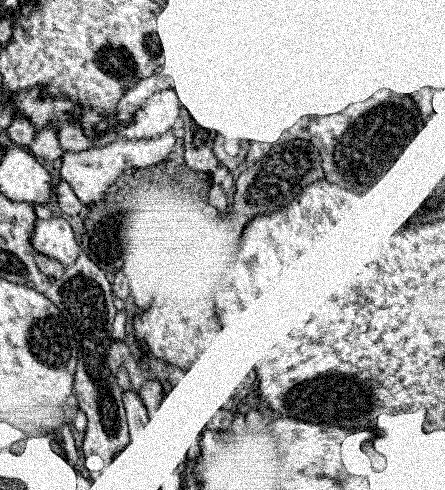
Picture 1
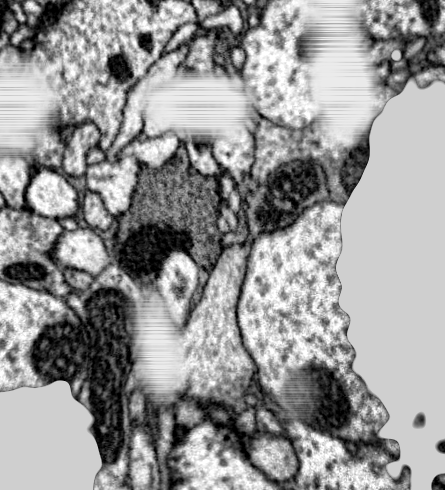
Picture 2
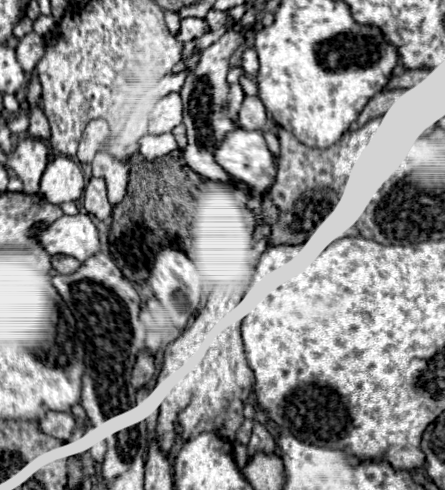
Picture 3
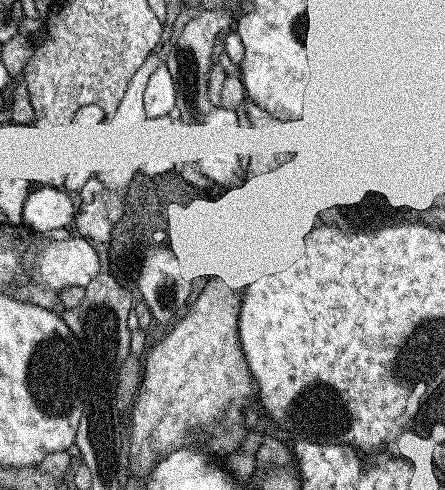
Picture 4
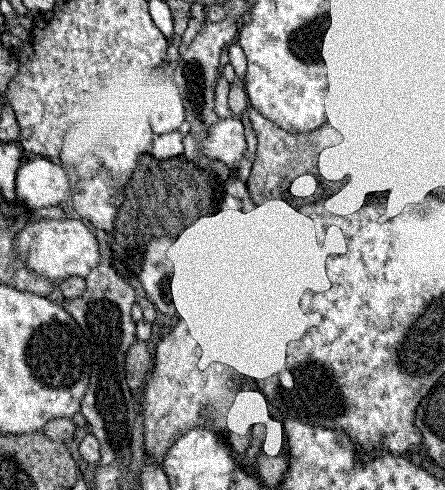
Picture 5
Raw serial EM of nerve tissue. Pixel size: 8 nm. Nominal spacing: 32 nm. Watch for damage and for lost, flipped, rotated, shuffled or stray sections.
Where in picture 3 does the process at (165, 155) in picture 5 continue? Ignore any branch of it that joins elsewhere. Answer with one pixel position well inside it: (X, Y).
(152, 147)

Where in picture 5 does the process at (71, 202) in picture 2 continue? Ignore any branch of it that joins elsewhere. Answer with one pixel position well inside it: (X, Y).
(40, 182)

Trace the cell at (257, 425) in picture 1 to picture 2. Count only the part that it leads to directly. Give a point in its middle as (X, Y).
(268, 422)

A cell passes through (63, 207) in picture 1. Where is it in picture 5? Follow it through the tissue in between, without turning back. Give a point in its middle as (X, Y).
(118, 151)

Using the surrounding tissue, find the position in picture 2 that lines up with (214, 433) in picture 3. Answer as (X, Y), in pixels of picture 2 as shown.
(212, 424)

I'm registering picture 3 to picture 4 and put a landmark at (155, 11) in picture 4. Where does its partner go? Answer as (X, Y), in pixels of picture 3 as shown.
(174, 39)

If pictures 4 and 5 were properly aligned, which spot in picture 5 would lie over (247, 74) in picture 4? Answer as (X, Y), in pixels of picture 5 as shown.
(249, 84)

